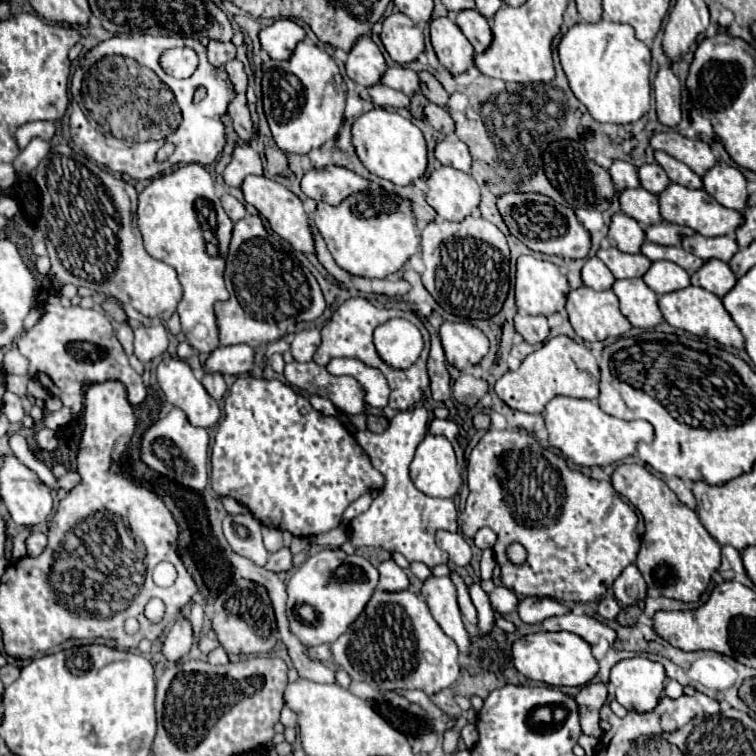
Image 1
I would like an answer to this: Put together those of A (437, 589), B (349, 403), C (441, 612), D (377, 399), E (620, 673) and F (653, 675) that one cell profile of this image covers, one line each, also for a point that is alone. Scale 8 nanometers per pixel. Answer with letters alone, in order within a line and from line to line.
A C
B
D
E F

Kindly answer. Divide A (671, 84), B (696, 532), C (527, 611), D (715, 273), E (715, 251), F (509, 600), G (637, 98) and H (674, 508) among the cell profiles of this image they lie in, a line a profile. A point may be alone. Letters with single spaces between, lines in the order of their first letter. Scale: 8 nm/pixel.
A
B H
C
D
E
F
G

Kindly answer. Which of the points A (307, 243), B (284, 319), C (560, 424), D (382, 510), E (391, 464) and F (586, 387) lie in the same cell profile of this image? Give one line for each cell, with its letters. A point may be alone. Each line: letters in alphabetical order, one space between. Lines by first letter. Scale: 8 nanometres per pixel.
A
B
C
D E
F

